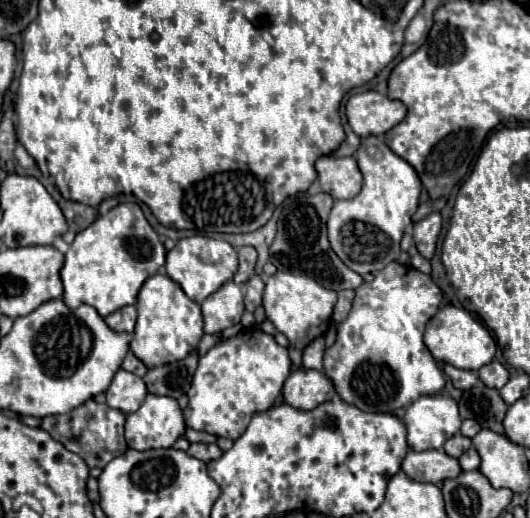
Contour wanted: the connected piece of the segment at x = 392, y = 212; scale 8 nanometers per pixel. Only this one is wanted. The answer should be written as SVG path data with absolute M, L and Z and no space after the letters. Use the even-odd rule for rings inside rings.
M378 137L364 139L362 147L356 151L356 161L364 175L362 191L354 199L334 203L328 219L328 239L346 267L366 275L384 269L400 257L400 239L418 209L422 181L414 167L390 151ZM370 147L378 149L380 155L372 155Z

